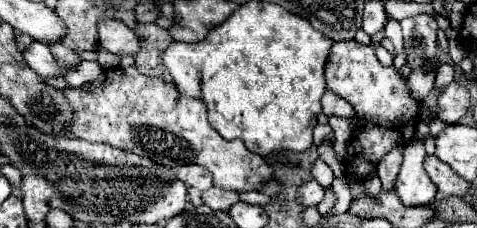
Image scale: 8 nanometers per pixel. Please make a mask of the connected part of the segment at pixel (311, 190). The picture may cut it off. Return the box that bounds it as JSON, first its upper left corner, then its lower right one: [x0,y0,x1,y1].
[296,180,324,206]

